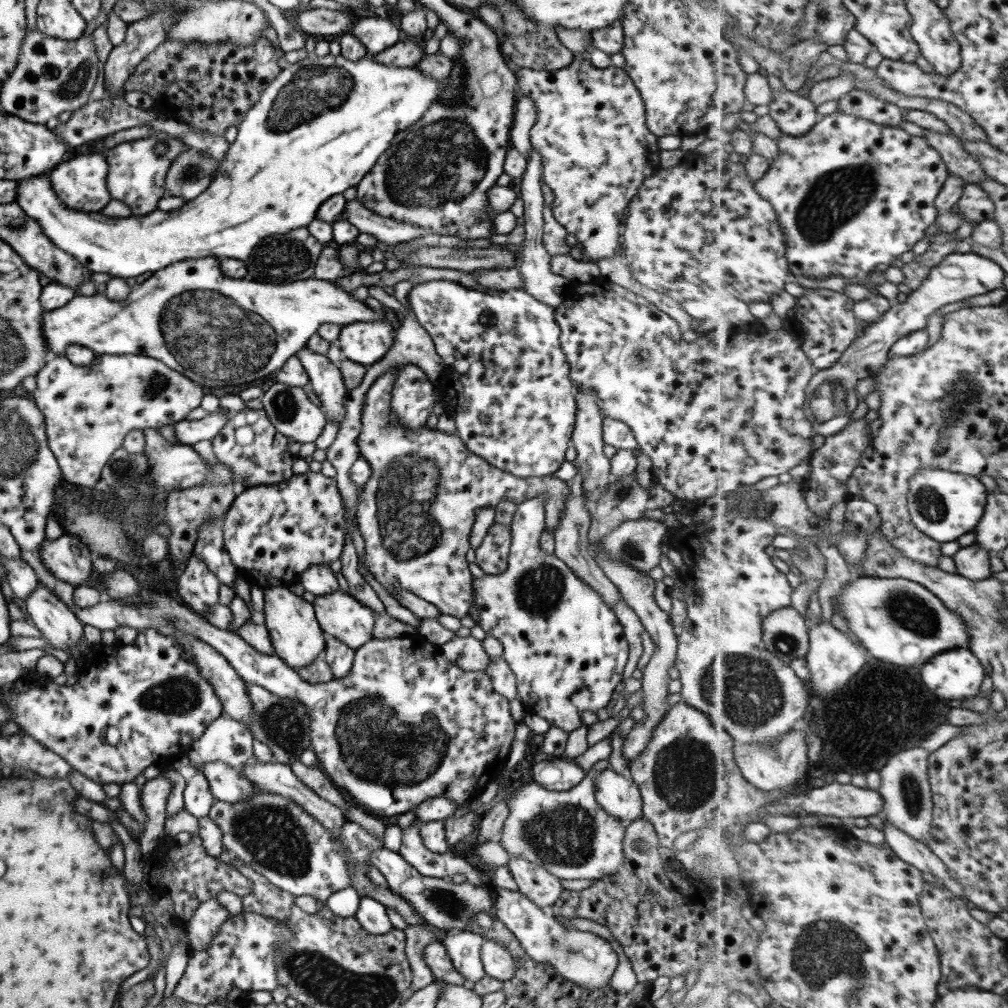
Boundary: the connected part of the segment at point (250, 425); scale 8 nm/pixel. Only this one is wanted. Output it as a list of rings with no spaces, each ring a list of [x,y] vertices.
[[[245,408],[232,415],[211,443],[217,461],[234,473],[234,480],[238,480],[239,486],[240,480],[246,483],[246,489],[279,484],[292,478],[292,466],[300,458],[298,453],[301,443],[276,430],[264,409]]]

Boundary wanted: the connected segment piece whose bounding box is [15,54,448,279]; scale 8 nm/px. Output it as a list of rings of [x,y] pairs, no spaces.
[[[328,54],[324,57],[307,57],[303,56],[301,61],[291,62],[290,66],[281,69],[278,76],[264,89],[256,104],[252,105],[252,109],[246,113],[242,123],[238,125],[238,133],[234,143],[230,144],[224,160],[220,163],[218,172],[210,186],[202,191],[196,198],[189,200],[184,206],[176,210],[164,212],[163,210],[153,210],[148,215],[132,215],[130,217],[116,218],[104,216],[102,212],[88,214],[82,210],[75,210],[68,208],[56,193],[54,192],[50,176],[38,174],[36,176],[29,176],[24,180],[17,181],[17,197],[15,201],[20,205],[20,208],[32,220],[40,224],[44,234],[60,249],[66,251],[68,255],[74,256],[76,261],[82,266],[86,266],[93,270],[93,272],[106,272],[112,277],[132,278],[144,274],[144,272],[155,273],[160,269],[182,262],[182,260],[198,260],[214,256],[214,258],[222,259],[237,259],[246,261],[251,254],[253,248],[267,236],[274,234],[284,234],[290,232],[295,228],[308,226],[311,220],[315,219],[320,205],[332,195],[340,195],[350,186],[356,186],[364,175],[374,166],[374,163],[387,151],[391,146],[392,138],[396,136],[396,132],[404,131],[412,124],[415,124],[424,118],[424,114],[430,110],[432,103],[440,101],[442,92],[448,88],[446,83],[448,78],[440,81],[430,79],[428,75],[422,74],[416,66],[396,66],[394,64],[384,64],[376,61],[376,58],[366,56],[360,60],[350,61],[341,56],[332,56]]]

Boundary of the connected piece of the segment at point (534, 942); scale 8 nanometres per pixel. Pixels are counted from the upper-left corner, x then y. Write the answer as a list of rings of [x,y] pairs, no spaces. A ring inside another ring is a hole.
[[[494,890],[493,908],[493,917],[502,921],[514,933],[525,954],[534,962],[550,964],[562,979],[593,991],[610,984],[619,959],[609,941],[556,920],[549,911],[538,908],[518,890]]]

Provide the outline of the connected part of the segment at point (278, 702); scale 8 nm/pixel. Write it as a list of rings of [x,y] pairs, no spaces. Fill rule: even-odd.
[[[246,682],[251,700],[251,717],[248,728],[252,735],[273,752],[272,762],[292,765],[300,760],[304,750],[311,750],[311,720],[307,708],[298,700],[272,694],[258,684]]]

